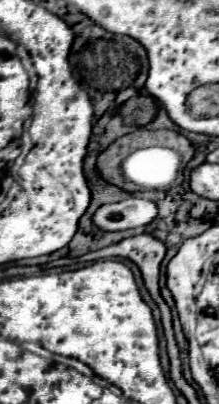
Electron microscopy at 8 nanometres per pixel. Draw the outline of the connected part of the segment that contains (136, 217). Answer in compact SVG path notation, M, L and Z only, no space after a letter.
M130 197L126 201L108 203L96 209L92 223L102 231L124 231L150 223L158 215L158 209L152 201Z

